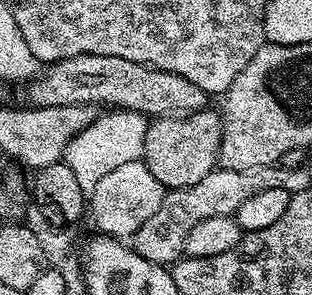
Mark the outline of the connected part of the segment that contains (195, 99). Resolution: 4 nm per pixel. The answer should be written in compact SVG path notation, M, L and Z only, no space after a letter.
M80 55L70 59L60 59L58 63L50 63L44 68L43 73L28 80L28 102L35 107L66 107L67 105L79 105L91 103L102 105L109 109L122 111L138 111L146 117L160 117L163 115L190 115L196 111L206 110L207 96L199 85L187 81L187 77L179 77L175 73L160 71L154 67L148 67L135 61L127 61L123 57L103 57L102 55Z

